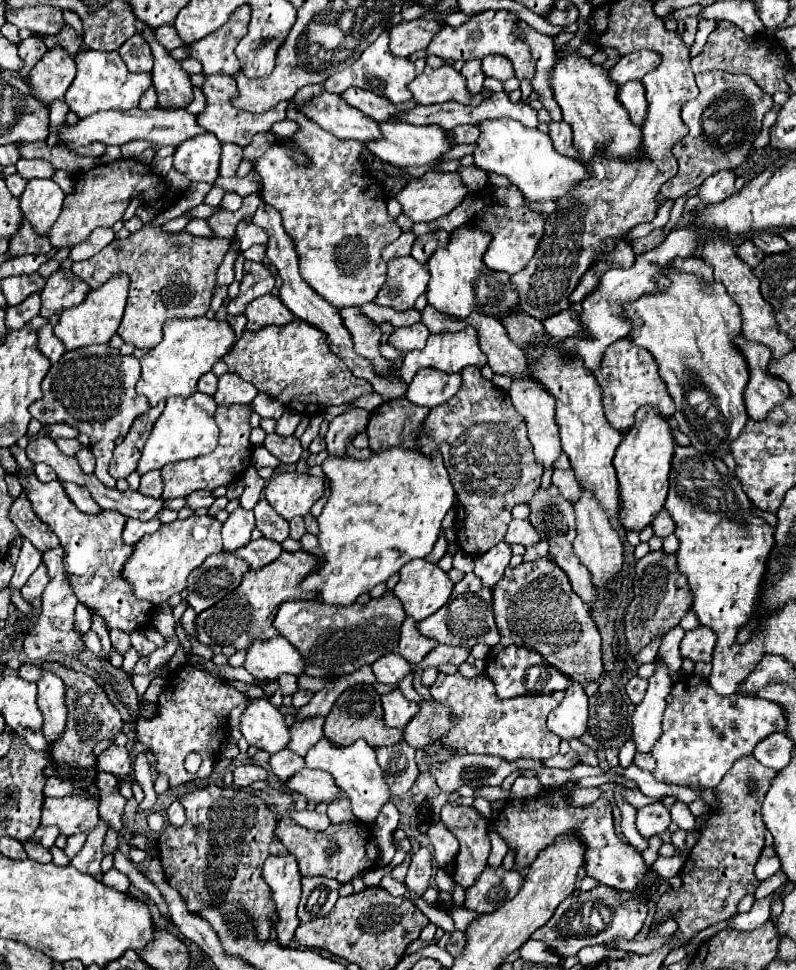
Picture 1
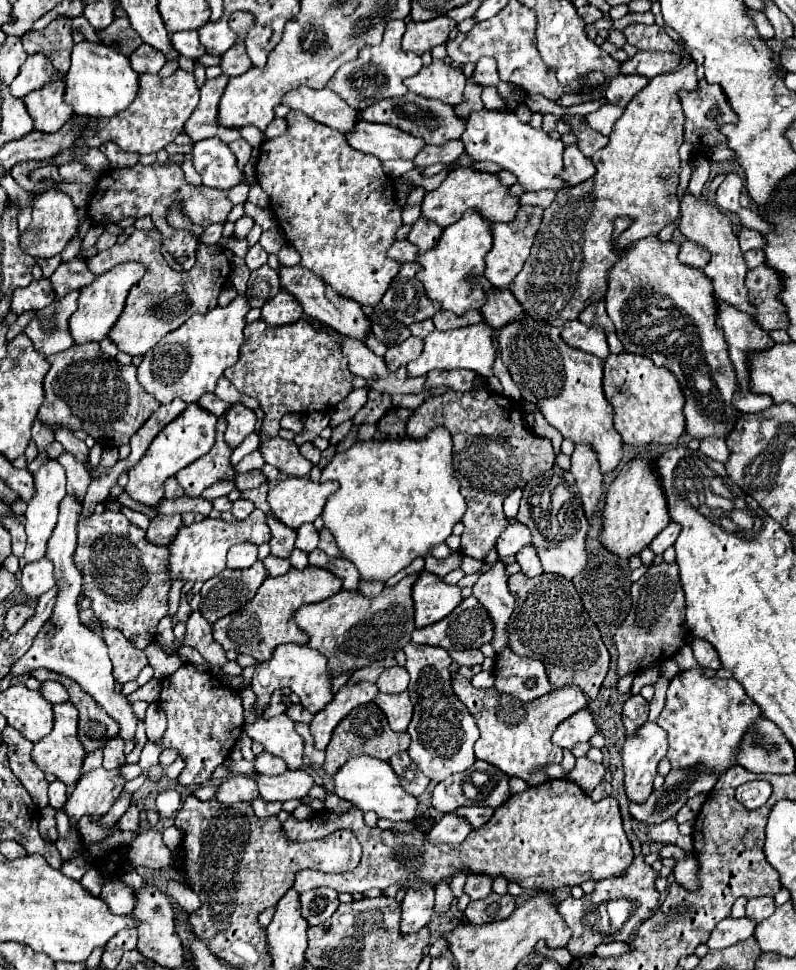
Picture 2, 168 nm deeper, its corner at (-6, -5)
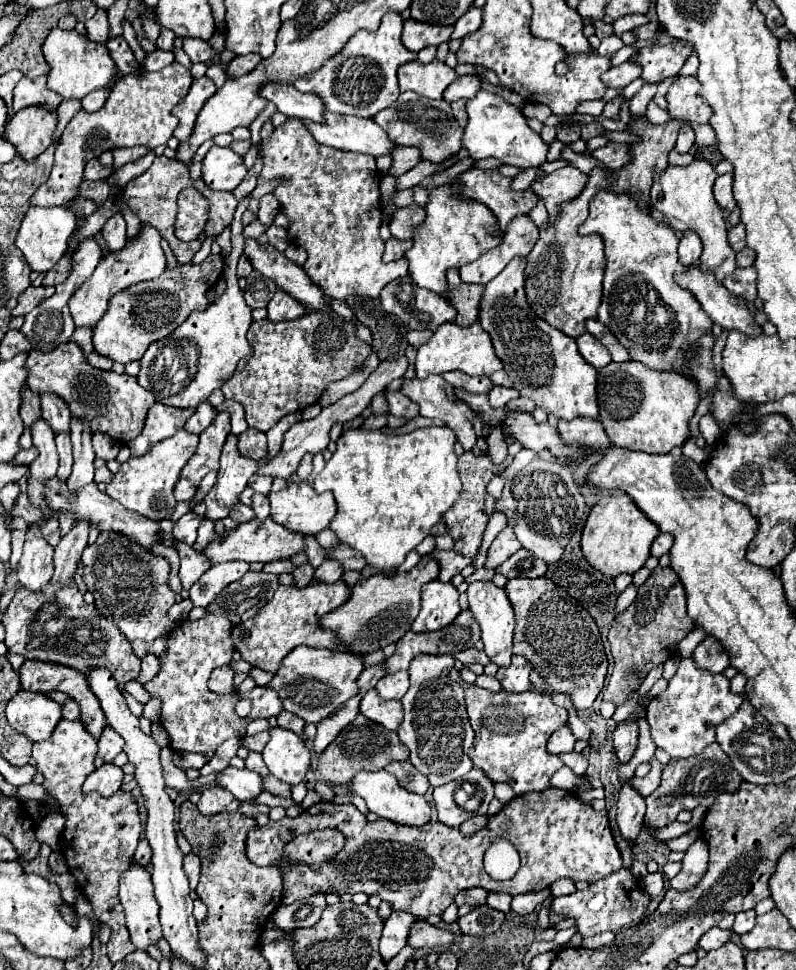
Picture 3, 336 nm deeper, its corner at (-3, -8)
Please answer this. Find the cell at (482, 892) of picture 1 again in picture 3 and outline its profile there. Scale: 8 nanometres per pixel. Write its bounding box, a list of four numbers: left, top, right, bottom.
[457,905,505,937]

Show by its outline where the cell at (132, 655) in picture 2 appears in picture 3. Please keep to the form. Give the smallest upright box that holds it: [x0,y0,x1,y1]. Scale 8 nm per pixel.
[1,583,141,685]

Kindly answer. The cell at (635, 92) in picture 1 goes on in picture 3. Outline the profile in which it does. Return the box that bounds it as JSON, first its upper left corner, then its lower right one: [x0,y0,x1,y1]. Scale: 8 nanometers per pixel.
[601,63,641,91]

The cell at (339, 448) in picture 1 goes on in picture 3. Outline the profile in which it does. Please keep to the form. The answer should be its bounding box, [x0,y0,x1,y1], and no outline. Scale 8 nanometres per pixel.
[369,391,389,415]

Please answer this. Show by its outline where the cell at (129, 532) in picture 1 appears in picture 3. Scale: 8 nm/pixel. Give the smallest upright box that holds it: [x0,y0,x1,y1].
[173,513,201,545]

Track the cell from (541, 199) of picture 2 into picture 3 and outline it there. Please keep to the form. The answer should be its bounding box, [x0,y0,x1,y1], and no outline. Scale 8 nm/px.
[529,197,549,227]

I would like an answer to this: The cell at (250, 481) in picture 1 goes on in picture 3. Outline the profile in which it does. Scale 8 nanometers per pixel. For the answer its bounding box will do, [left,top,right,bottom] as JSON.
[201,517,305,565]

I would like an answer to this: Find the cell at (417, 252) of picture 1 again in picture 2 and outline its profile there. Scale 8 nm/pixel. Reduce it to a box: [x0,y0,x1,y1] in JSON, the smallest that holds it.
[406,216,442,252]

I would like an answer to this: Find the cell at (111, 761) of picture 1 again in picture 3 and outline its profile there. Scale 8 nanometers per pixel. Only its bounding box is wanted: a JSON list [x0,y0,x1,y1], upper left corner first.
[97,725,123,763]

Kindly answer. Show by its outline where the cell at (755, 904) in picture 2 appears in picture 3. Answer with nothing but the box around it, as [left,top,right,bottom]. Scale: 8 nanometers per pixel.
[733,909,757,935]

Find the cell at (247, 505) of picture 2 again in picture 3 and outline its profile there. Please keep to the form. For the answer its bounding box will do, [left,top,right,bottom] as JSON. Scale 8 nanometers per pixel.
[251,493,269,519]

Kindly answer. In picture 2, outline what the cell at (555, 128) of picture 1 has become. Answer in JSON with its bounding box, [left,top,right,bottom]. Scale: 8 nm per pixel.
[558,146,596,186]

